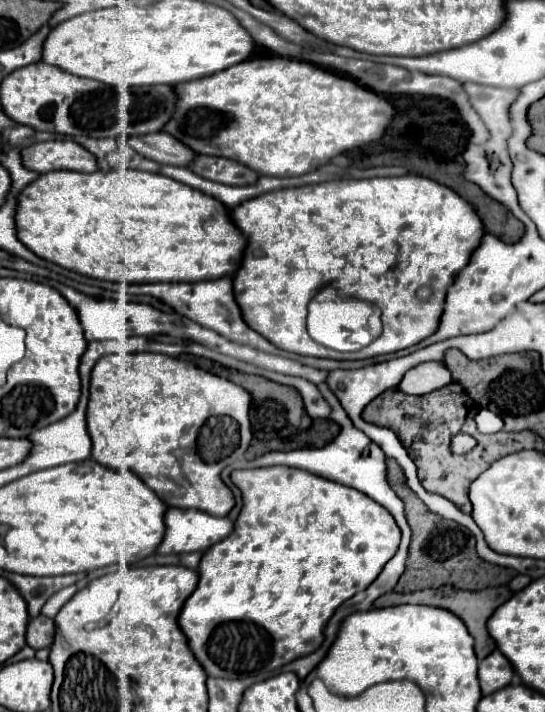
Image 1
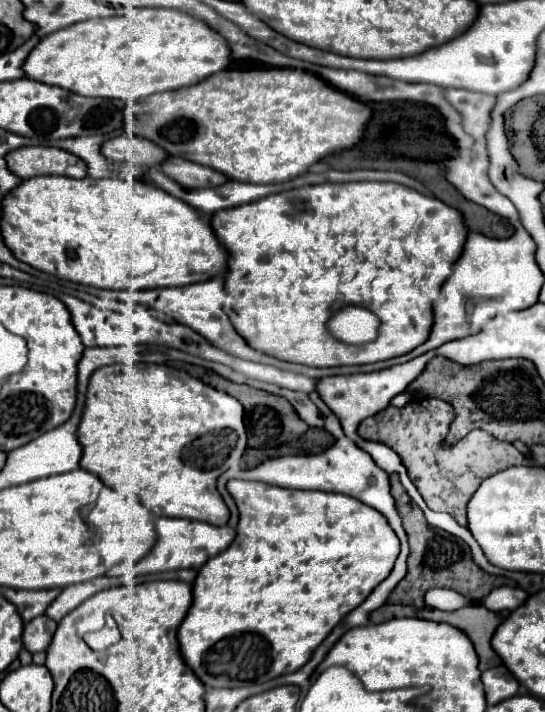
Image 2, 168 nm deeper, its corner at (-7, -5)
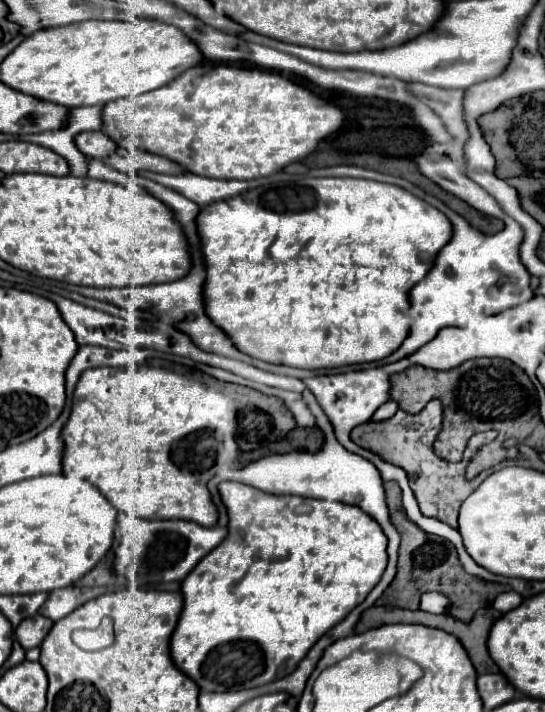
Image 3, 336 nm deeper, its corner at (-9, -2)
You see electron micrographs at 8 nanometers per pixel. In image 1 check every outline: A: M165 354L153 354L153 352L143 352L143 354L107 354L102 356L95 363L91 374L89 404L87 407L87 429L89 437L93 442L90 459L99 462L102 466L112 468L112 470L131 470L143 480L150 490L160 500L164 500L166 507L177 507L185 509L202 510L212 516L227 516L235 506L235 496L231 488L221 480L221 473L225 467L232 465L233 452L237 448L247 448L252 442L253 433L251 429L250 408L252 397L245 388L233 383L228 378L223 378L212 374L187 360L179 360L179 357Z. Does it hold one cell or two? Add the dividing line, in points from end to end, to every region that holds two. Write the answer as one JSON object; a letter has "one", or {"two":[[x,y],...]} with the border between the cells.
{"A":"one"}

